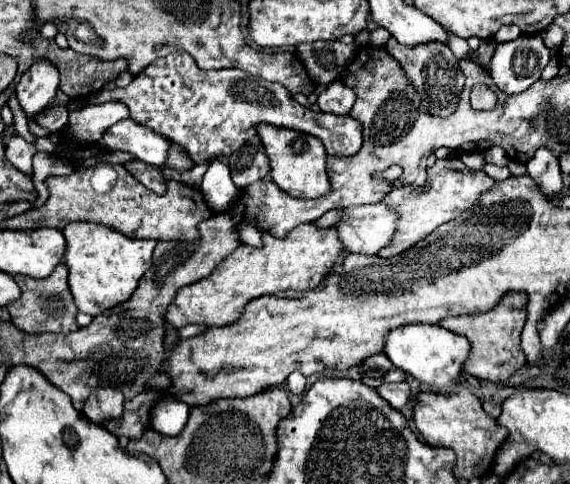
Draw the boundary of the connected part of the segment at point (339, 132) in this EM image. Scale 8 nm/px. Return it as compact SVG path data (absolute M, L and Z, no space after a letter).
M176 50L176 52L172 52L164 58L154 60L126 88L114 88L114 90L102 88L88 97L88 103L91 105L109 101L126 104L128 110L130 110L130 118L134 122L148 126L150 130L158 132L160 136L164 136L170 142L184 148L188 152L188 156L194 160L194 164L202 164L202 162L210 160L210 156L212 158L230 156L246 140L250 140L256 134L254 126L258 126L260 122L312 134L312 136L322 140L328 156L354 156L362 148L362 124L358 120L354 120L352 116L336 116L336 114L312 110L310 106L300 106L284 86L274 84L274 82L266 82L266 80L256 78L256 76L250 76L248 72L238 70L238 68L206 70L204 72L196 66L192 56L188 56L186 52L180 52L180 50Z

